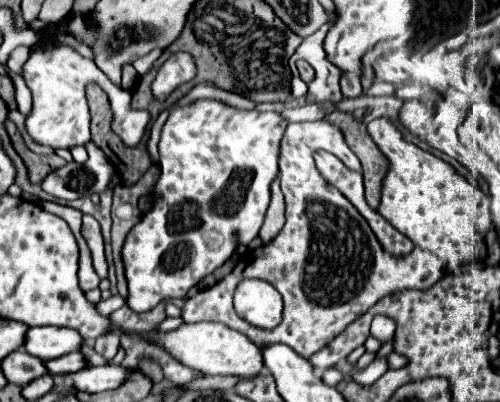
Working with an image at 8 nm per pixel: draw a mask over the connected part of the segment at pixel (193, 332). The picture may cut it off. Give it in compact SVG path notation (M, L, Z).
M201 322L201 324L183 324L173 332L151 332L151 336L165 346L179 362L185 362L189 368L199 370L203 374L223 374L223 376L239 376L243 380L255 378L263 370L263 354L261 350L241 332L231 330L229 326L217 322Z

